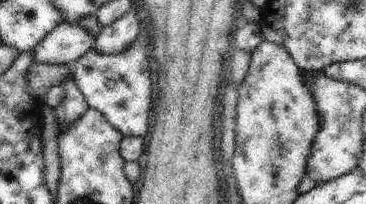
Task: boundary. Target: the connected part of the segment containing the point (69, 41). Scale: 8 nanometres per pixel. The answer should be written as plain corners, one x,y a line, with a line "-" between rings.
57,24
33,49
35,64
60,66
75,63
94,47
95,38
78,24

